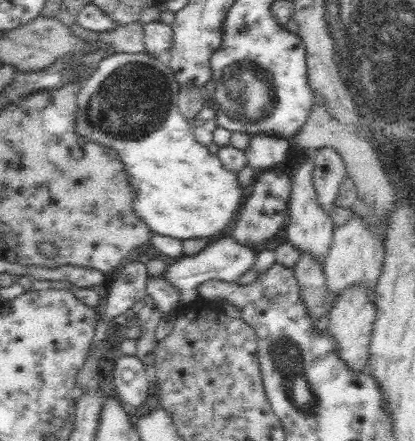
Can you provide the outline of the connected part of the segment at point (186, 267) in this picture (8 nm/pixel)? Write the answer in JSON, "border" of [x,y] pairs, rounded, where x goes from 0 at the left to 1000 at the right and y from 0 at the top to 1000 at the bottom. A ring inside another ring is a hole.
{"border":[[[549,522],[535,540],[501,556],[499,565],[492,562],[470,578],[439,576],[439,580],[417,590],[417,596],[402,603],[393,624],[424,655],[429,655],[429,660],[434,660],[431,687],[451,698],[470,689],[480,671],[477,651],[494,637],[528,633],[530,637],[566,642],[583,621],[612,610],[619,578],[619,562],[581,556],[569,542],[561,542],[557,524]]]}

